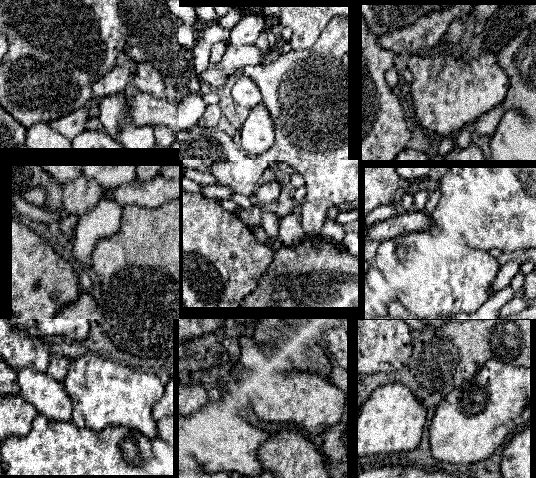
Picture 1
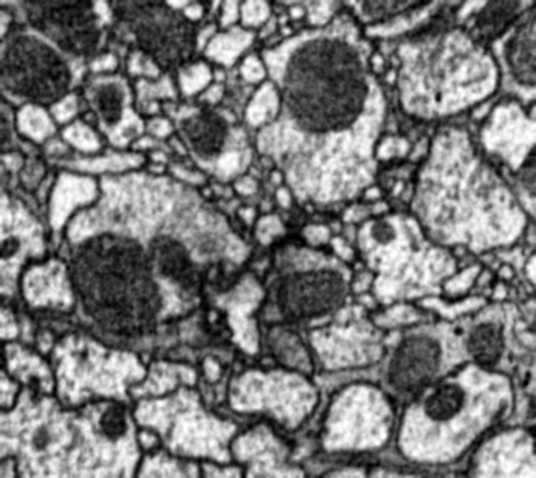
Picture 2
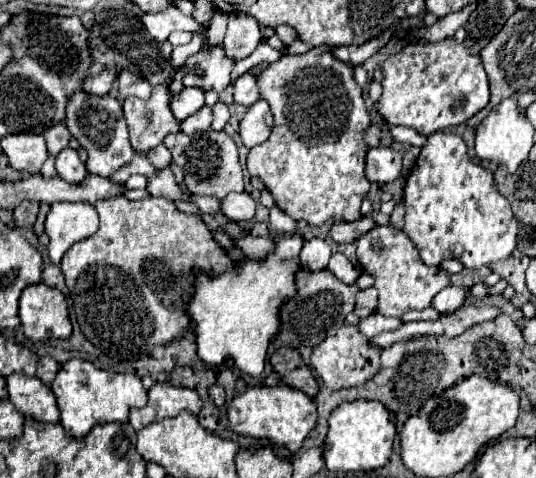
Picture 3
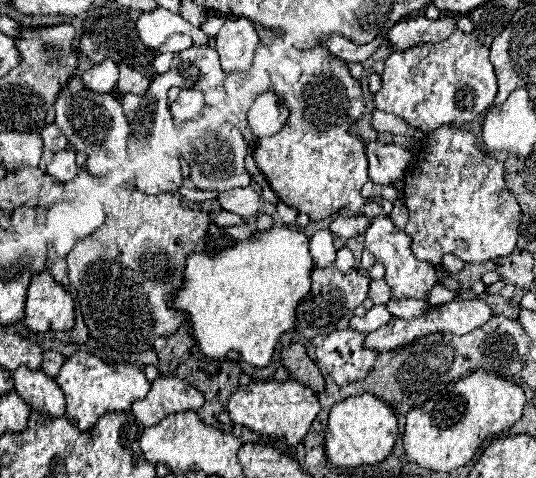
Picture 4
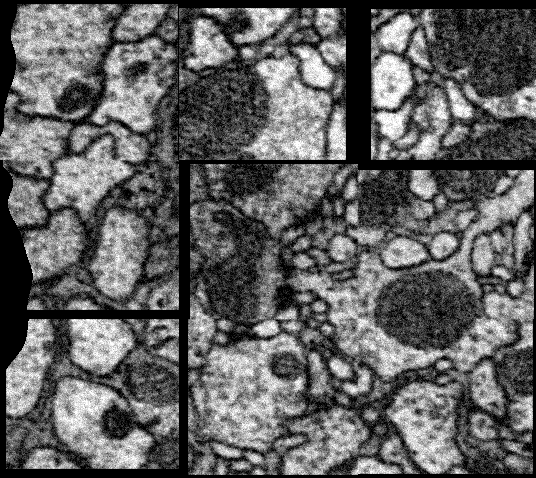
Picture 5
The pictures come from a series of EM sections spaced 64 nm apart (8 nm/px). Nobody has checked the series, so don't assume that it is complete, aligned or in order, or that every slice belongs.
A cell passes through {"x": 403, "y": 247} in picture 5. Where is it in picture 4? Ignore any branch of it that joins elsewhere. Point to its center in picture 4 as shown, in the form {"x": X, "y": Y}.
{"x": 269, "y": 117}

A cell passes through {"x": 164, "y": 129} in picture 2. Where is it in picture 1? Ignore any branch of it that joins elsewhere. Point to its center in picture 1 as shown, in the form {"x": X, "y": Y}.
{"x": 164, "y": 137}

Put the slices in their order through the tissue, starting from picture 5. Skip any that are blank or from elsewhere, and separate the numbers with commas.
5, 1, 2, 3, 4

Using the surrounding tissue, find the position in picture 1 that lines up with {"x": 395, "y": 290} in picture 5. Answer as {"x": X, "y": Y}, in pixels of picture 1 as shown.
{"x": 293, "y": 139}

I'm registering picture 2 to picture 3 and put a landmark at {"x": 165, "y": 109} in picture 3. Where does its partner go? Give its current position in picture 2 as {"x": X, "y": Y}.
{"x": 176, "y": 81}

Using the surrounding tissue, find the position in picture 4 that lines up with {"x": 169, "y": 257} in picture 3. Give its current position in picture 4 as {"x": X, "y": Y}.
{"x": 174, "y": 254}

